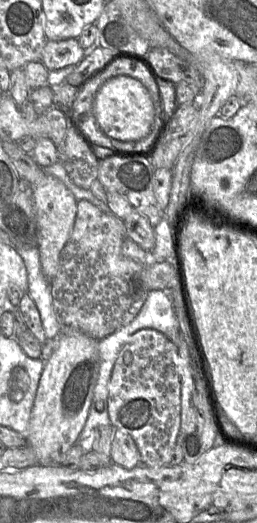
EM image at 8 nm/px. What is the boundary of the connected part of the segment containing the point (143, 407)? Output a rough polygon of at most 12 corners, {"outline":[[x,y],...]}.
{"outline":[[155,329],[115,361],[108,415],[161,467],[181,427],[178,347]]}

